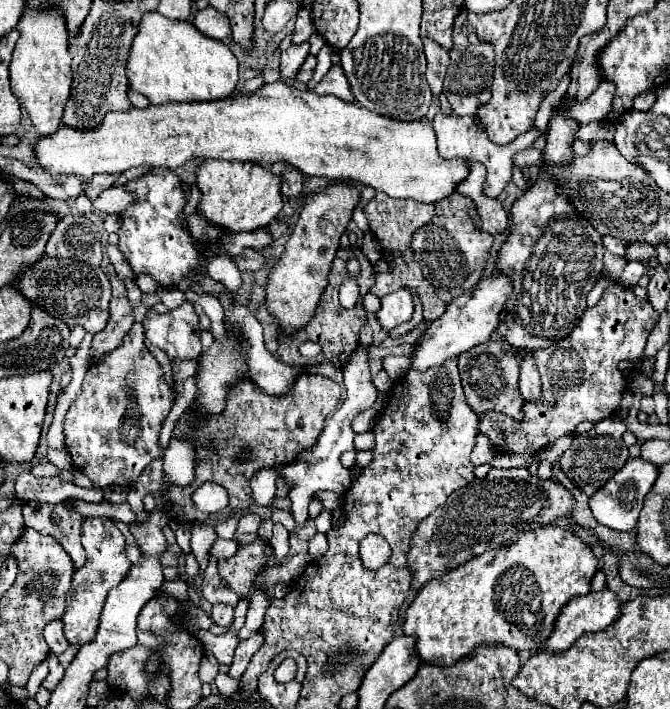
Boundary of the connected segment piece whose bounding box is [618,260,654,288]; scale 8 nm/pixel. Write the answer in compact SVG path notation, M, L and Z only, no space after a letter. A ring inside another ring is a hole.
M632 260L632 262L628 262L626 264L626 268L624 268L624 274L622 274L622 278L618 280L620 284L626 284L626 286L636 286L638 284L638 280L642 278L642 276L648 276L648 278L652 278L654 276L654 268L650 266L650 264L644 264L644 262L640 262L640 260Z

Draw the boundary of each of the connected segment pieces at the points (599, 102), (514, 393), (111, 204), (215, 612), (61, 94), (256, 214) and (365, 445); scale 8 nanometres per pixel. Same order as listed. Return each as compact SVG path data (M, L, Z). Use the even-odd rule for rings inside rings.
M602 82L588 98L584 100L560 100L556 108L566 108L566 116L576 120L578 124L590 124L594 120L604 120L604 116L612 108L612 98L614 98L614 84Z
M490 340L478 348L470 348L470 352L464 352L458 358L464 394L476 414L502 412L514 420L522 420L524 400L518 392L518 356L524 356L524 350L518 352L504 340Z
M112 186L104 190L100 196L94 198L94 208L106 214L120 214L124 212L130 204L134 204L138 198L132 192L126 192L124 186Z
M214 604L210 618L218 626L230 626L232 618L234 618L234 608L228 604Z
M26 8L16 30L20 38L12 52L10 64L10 82L12 92L18 96L20 104L32 118L32 124L42 136L50 136L60 128L60 118L64 104L70 96L72 84L72 58L68 52L68 30L66 18L60 8Z
M204 160L196 170L196 184L202 192L196 214L200 214L208 224L220 226L228 232L254 232L264 228L282 210L280 176L250 162Z
M372 432L356 434L354 446L356 446L356 450L372 450L374 448L374 434Z

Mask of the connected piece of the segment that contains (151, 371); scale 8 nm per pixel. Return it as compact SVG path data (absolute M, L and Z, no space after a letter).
M134 324L130 332L124 336L122 344L110 352L110 356L102 356L98 364L92 364L84 376L82 392L76 402L68 408L64 418L64 436L66 448L72 456L72 466L84 472L94 486L110 488L122 486L132 488L142 470L156 458L162 456L162 448L158 444L162 422L174 406L174 390L166 384L164 370L156 362L156 358L144 346L144 328L142 324Z

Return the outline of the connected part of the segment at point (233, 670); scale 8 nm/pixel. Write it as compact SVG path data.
M256 632L252 634L248 640L240 640L238 646L236 646L236 652L234 652L234 662L230 664L230 672L228 676L232 678L240 678L250 662L250 658L260 650L260 646L264 644L264 634L262 632Z

